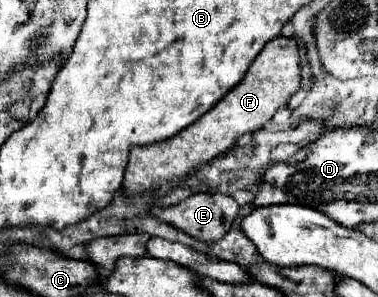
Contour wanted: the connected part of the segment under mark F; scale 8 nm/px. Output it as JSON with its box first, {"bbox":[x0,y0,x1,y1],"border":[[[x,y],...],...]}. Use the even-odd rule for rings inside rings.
{"bbox":[123,35,301,195],"border":[[[283,35],[271,39],[255,57],[245,77],[211,111],[207,111],[203,117],[199,117],[195,123],[191,123],[171,139],[131,147],[123,179],[123,193],[135,195],[149,189],[159,195],[167,193],[167,189],[175,187],[197,167],[213,161],[217,155],[231,149],[241,135],[263,127],[275,115],[275,111],[291,99],[291,95],[299,89],[299,83],[301,61],[297,41]]]}

